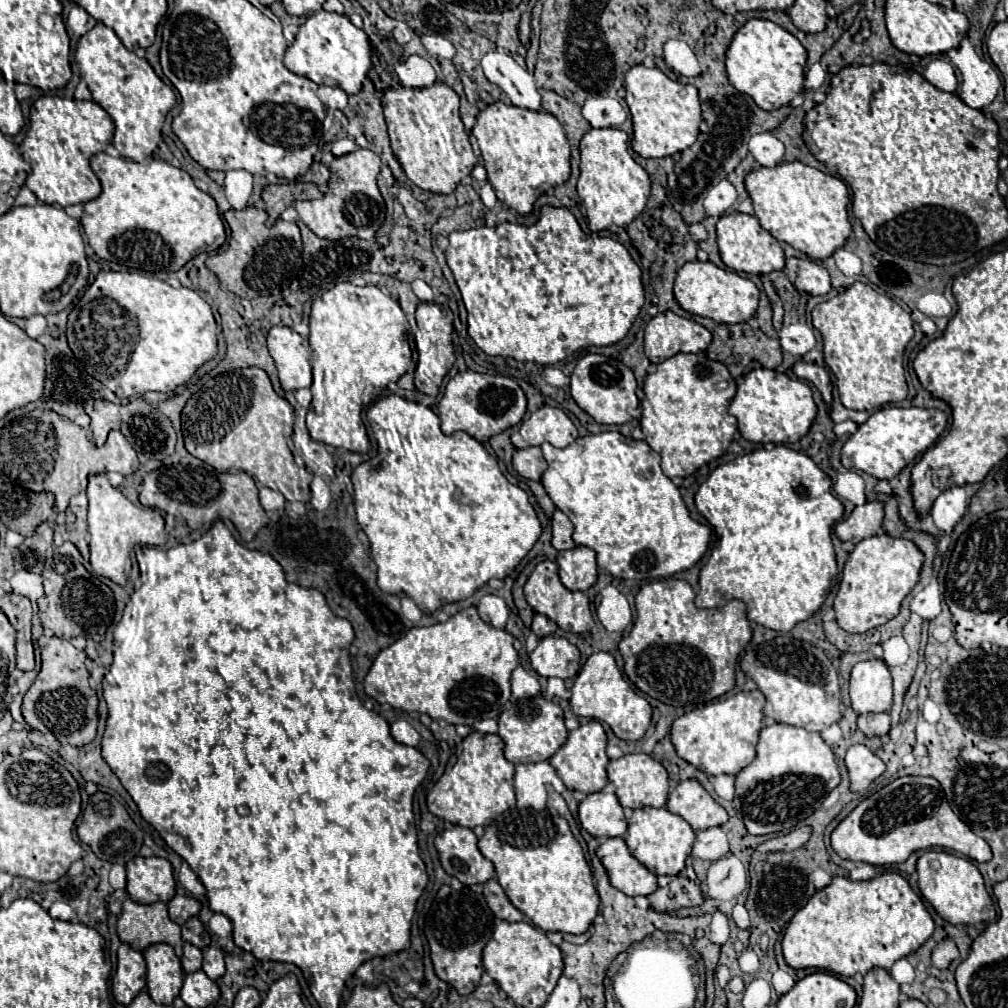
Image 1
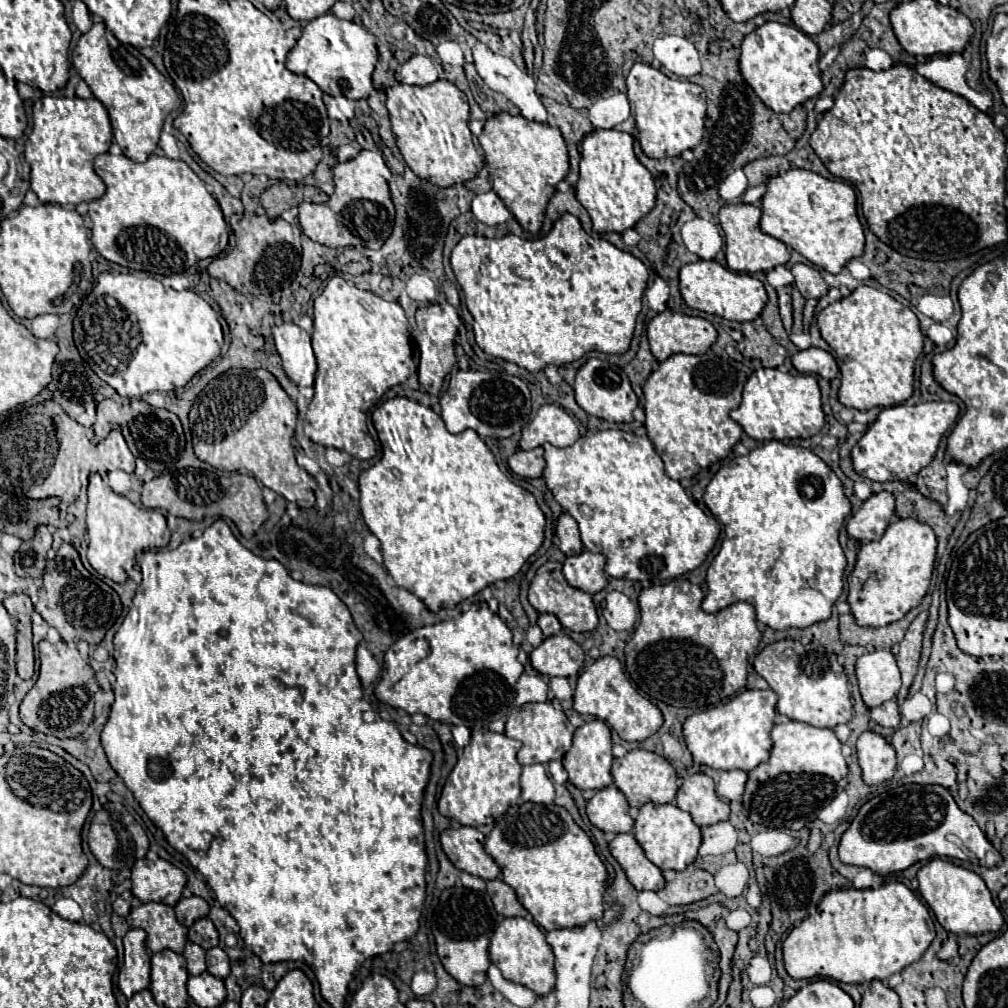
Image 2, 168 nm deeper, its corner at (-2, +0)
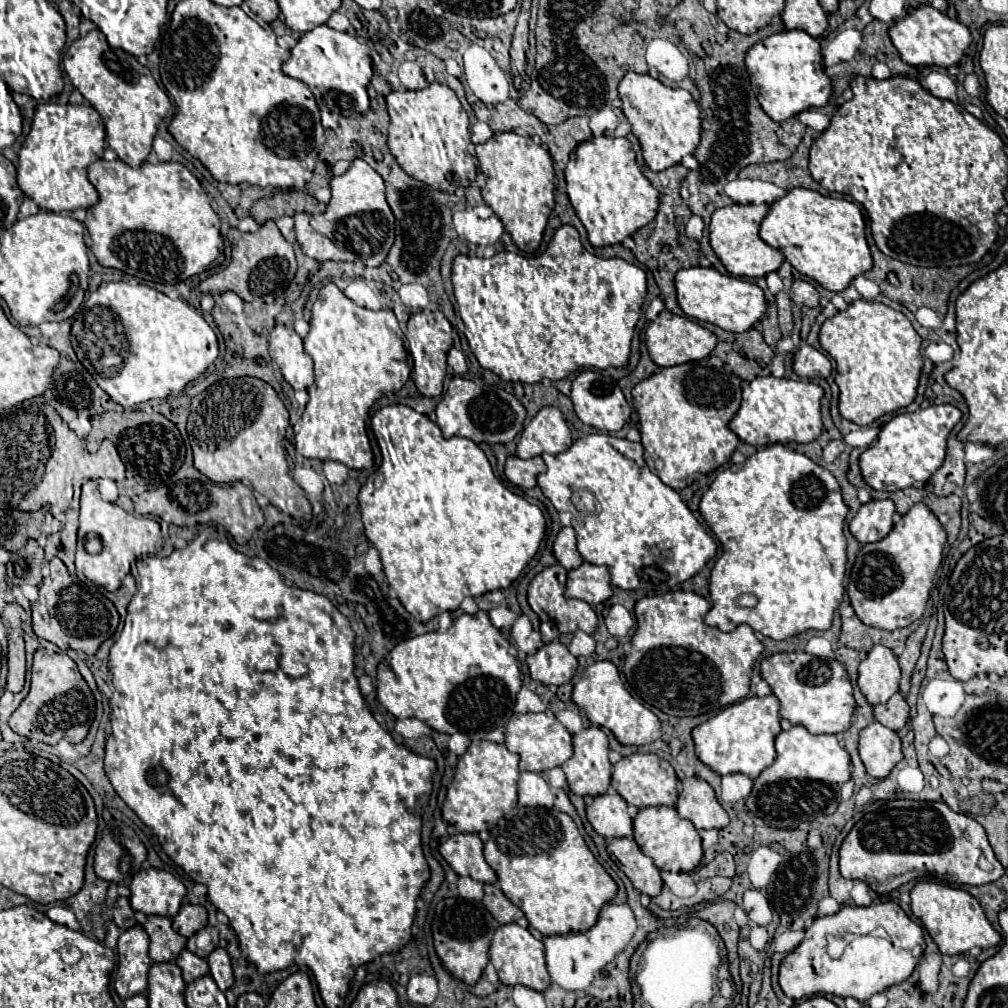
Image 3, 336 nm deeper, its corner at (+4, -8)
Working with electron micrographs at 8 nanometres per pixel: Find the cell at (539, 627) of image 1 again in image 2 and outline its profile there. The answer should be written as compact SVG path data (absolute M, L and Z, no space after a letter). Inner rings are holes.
M541 614L537 624L543 630L543 636L553 636L553 634L561 632L561 624L559 624L559 620L557 620L555 614Z

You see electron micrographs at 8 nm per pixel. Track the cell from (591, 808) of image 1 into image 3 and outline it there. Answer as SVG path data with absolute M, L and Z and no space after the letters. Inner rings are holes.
M611 792L601 794L587 806L587 820L595 828L597 834L609 838L623 838L633 834L633 822L627 814L627 802Z

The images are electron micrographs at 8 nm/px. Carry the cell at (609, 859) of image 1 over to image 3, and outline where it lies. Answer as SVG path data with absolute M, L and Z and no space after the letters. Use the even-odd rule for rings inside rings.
M617 838L607 848L619 860L619 868L641 894L647 894L651 898L661 894L663 882L657 866L639 850L631 838Z

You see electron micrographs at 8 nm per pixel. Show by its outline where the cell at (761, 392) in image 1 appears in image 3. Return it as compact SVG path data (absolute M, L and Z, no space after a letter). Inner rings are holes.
M755 378L743 390L741 408L729 422L729 428L739 436L741 442L751 446L767 446L767 444L807 444L819 438L821 410L819 402L823 398L823 388L809 380L787 380L787 378Z

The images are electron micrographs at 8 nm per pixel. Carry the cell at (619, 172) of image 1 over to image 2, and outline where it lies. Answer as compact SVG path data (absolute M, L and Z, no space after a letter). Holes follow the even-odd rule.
M593 130L581 142L579 182L575 186L577 200L589 212L593 230L625 232L645 218L655 206L655 180L651 172L637 160L633 152L633 136L619 130Z

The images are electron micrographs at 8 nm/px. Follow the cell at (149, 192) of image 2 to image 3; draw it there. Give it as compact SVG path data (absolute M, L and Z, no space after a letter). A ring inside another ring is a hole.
M97 160L89 166L89 182L95 186L95 190L99 192L99 202L91 208L87 208L87 218L85 218L85 228L89 230L89 236L93 240L91 244L91 252L95 254L97 262L101 266L109 266L109 268L117 268L121 272L127 272L131 276L137 276L137 278L143 278L143 280L149 280L149 282L155 282L155 284L179 284L183 282L185 278L189 276L195 276L199 272L205 272L209 268L215 268L219 264L223 264L223 238L219 234L219 216L213 212L211 208L211 200L209 196L205 194L205 190L201 188L199 180L179 162L159 162L159 164L149 164L149 162L143 162L137 170L127 166L125 162L121 160L113 160L113 162L107 162L107 160Z

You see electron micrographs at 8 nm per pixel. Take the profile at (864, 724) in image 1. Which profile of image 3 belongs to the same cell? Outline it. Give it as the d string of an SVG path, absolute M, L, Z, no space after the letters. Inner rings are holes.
M901 694L889 698L887 704L879 704L873 708L873 716L877 722L883 722L889 730L901 730L909 720L909 706Z

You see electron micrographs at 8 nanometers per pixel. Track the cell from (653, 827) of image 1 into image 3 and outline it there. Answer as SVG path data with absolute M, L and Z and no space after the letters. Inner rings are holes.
M649 806L641 808L639 814L633 820L633 832L635 832L635 842L647 854L659 870L667 872L691 872L699 866L703 858L703 848L701 848L701 838L695 830L695 826L689 820L683 820L677 816L675 808L669 806Z

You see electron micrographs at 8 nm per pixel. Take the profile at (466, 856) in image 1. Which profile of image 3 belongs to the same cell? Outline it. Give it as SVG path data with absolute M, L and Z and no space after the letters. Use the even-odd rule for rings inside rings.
M455 834L449 836L441 846L439 854L459 876L471 876L483 884L495 884L497 876L483 858L483 842L477 834Z

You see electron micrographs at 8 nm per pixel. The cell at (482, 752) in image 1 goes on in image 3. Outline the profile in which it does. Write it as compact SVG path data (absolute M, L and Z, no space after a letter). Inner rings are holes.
M473 740L467 752L459 758L455 776L447 788L447 798L441 808L443 820L459 828L459 832L477 834L481 830L491 830L501 816L517 806L517 762L519 756L511 754L503 744Z

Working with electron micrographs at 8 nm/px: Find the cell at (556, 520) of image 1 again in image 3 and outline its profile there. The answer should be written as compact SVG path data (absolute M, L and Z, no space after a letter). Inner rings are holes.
M571 526L569 528L561 528L561 532L555 538L553 552L555 552L557 562L565 570L573 570L573 568L577 568L583 562L581 554L577 552L577 546L575 546L575 530Z

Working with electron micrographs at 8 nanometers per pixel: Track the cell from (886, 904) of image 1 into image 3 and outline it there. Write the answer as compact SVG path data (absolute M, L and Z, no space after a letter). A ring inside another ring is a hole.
M877 902L871 906L843 906L837 914L831 916L817 916L813 924L805 930L805 938L801 940L795 950L791 950L779 968L779 986L785 992L785 996L797 1000L813 994L831 994L831 996L853 996L861 1002L869 1000L873 994L887 990L893 984L899 984L911 976L915 966L919 964L925 950L925 938L923 928L911 920L903 908L893 902ZM853 924L871 924L871 928L885 928L889 932L889 942L885 944L883 954L871 956L867 964L863 962L847 962L845 958L831 958L827 954L827 940L825 934L843 936L845 932L851 932L855 928Z

